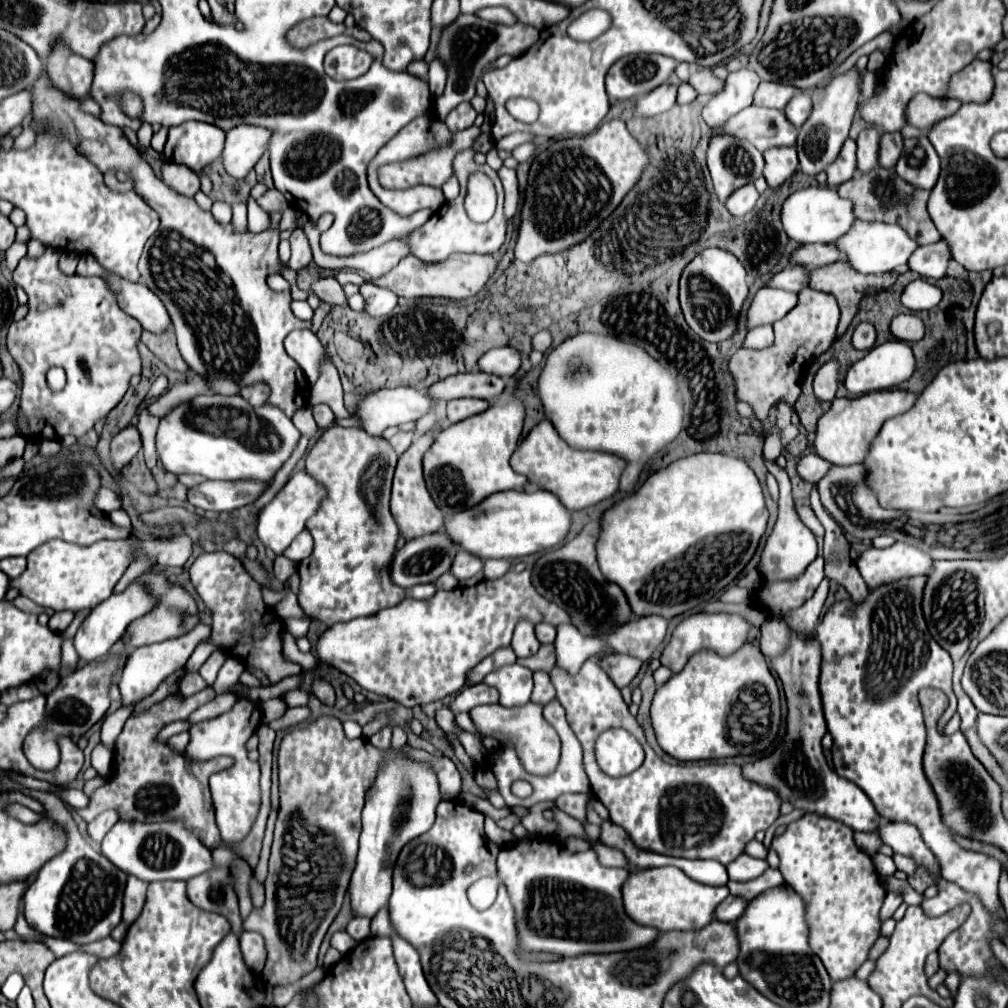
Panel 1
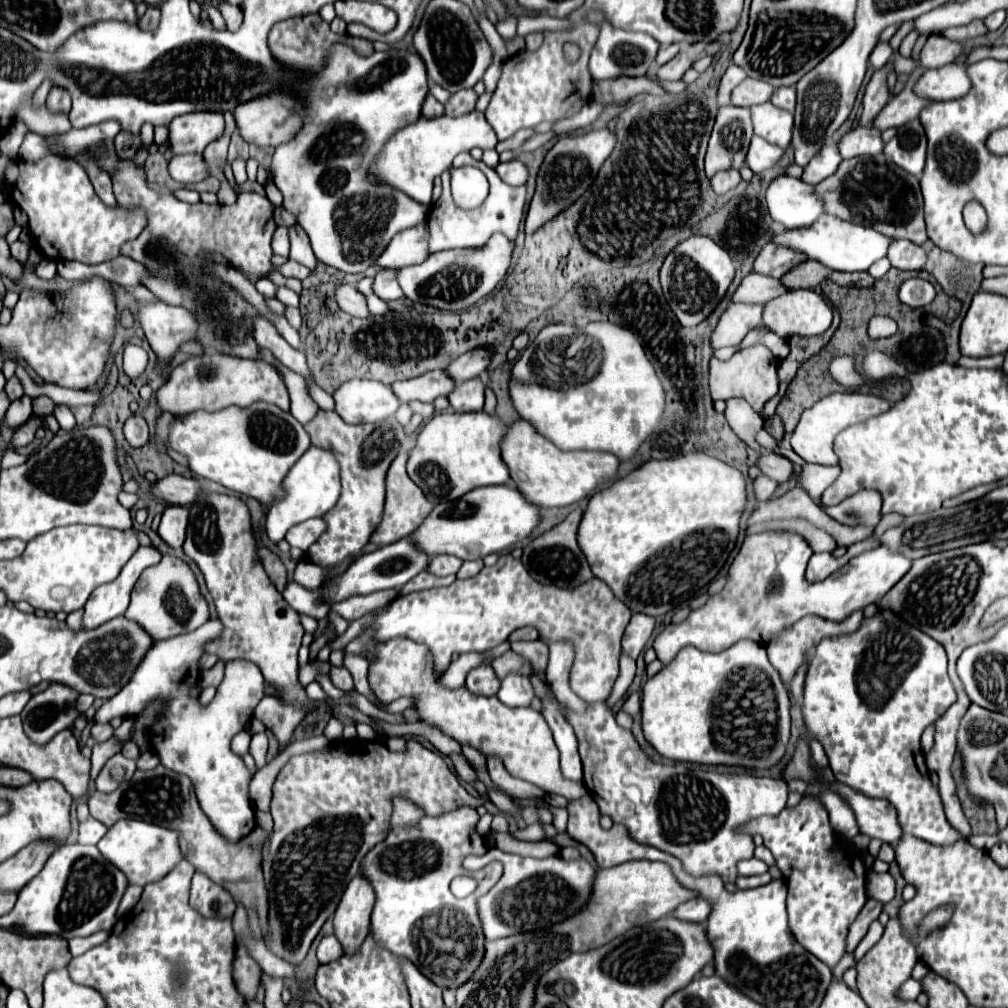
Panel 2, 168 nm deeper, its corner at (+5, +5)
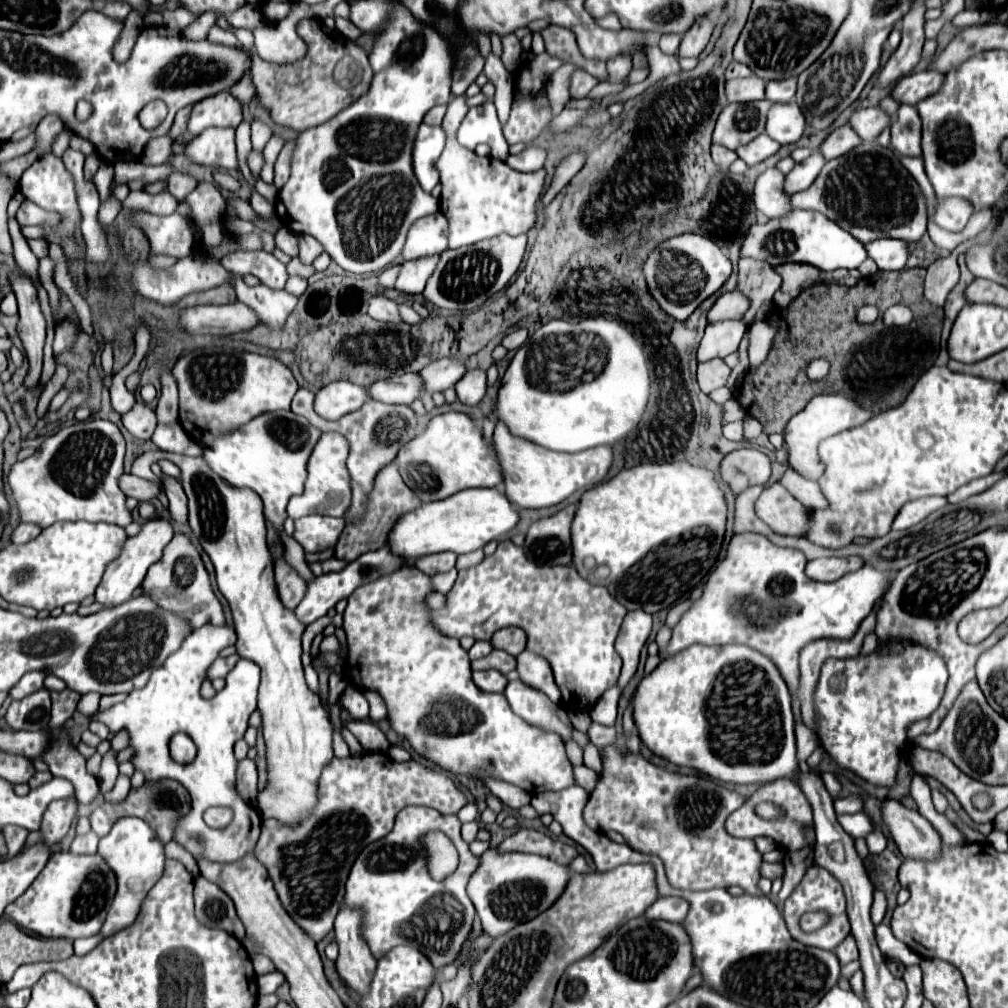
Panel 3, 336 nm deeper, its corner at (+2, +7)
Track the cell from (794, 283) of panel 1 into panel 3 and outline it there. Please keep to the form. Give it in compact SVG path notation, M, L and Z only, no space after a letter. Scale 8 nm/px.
M736 290L734 292L728 292L728 294L722 294L716 304L708 310L708 324L710 322L722 322L722 320L736 320L736 318L742 318L744 312L746 312L746 298L742 298L742 294L738 294Z

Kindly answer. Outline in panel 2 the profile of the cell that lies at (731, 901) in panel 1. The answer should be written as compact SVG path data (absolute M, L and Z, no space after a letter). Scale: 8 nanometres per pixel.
M697 898L697 900L689 900L687 904L679 906L679 912L675 916L681 918L681 920L705 924L709 914L711 914L711 902L705 900L705 898Z

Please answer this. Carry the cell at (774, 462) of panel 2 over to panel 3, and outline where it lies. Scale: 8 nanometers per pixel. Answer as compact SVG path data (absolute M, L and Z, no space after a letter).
M734 450L720 462L722 482L730 486L732 494L738 496L748 486L766 484L770 478L770 460L760 450Z

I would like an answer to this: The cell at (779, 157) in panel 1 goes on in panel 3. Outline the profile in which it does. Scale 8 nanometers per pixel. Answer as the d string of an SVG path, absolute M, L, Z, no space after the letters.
M760 134L758 138L754 138L750 144L746 146L740 146L736 150L736 154L748 164L748 166L754 166L762 160L766 160L768 156L776 154L780 148L780 144L776 140L772 140L768 134Z

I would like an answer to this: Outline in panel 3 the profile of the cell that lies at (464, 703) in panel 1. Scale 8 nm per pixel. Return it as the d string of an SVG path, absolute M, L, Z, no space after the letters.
M482 670L474 672L474 684L484 692L504 692L508 680L498 670Z

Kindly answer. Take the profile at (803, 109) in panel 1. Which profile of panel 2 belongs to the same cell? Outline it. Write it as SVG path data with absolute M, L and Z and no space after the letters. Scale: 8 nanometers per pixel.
M787 86L787 88L777 88L775 96L771 98L771 102L787 112L795 112L795 104L797 104L797 92L795 86Z

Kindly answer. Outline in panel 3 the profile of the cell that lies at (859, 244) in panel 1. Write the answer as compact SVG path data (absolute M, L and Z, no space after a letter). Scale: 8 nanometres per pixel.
M790 210L788 214L772 218L766 224L750 226L740 248L740 258L756 258L774 266L784 262L802 262L824 272L832 272L838 268L856 268L868 258L868 254L862 242L842 230L836 222L828 220L824 214L812 210Z

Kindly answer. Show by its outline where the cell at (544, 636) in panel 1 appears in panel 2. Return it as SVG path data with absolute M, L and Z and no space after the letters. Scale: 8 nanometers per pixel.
M533 626L519 628L519 630L515 630L515 632L509 636L509 642L511 642L511 640L539 640L539 630L533 628Z

